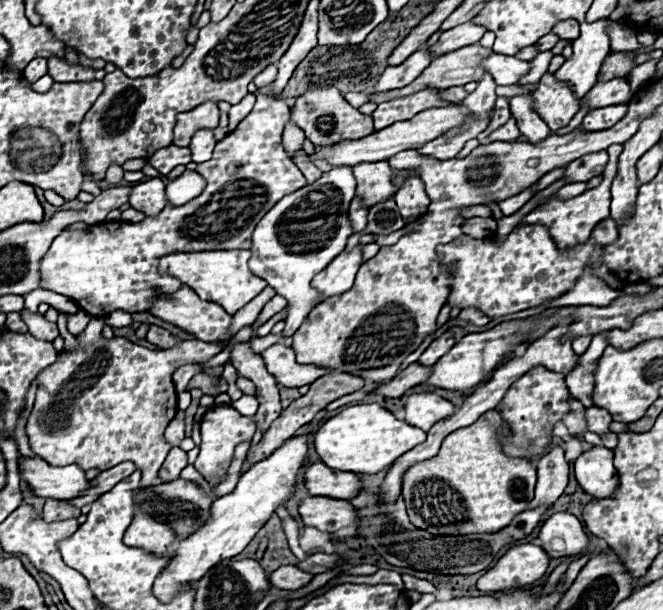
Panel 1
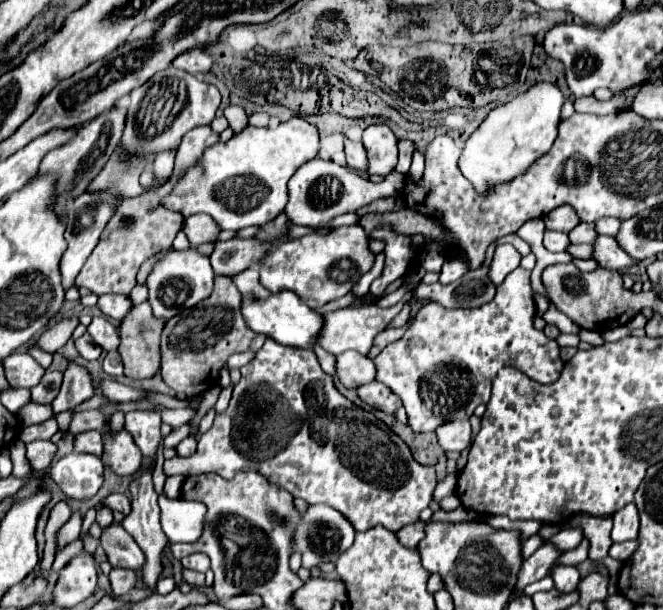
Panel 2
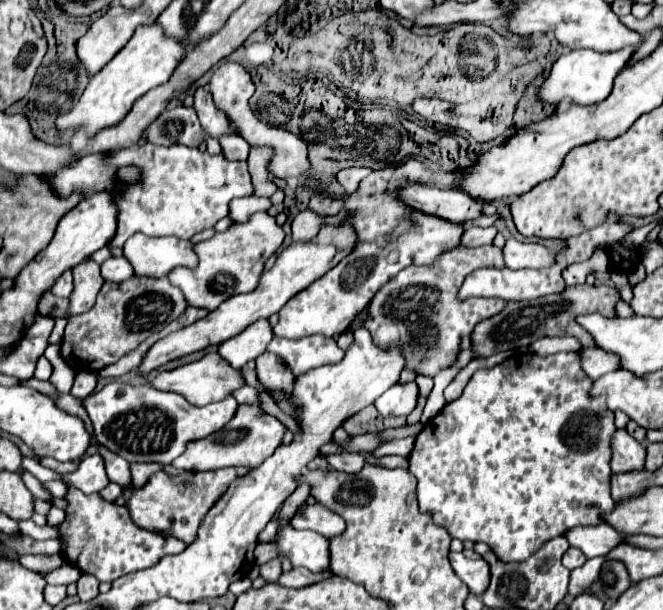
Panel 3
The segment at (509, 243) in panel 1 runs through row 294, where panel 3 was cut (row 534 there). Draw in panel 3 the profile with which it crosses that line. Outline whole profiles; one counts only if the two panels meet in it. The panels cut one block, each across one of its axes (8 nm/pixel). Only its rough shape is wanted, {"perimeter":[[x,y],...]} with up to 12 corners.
{"perimeter":[[578,352],[474,372],[416,436],[422,512],[522,562],[612,512]]}

